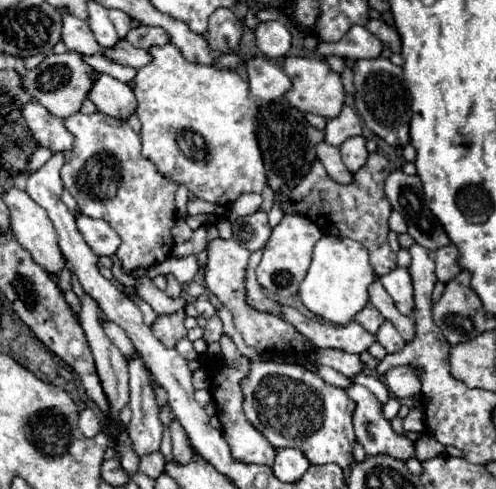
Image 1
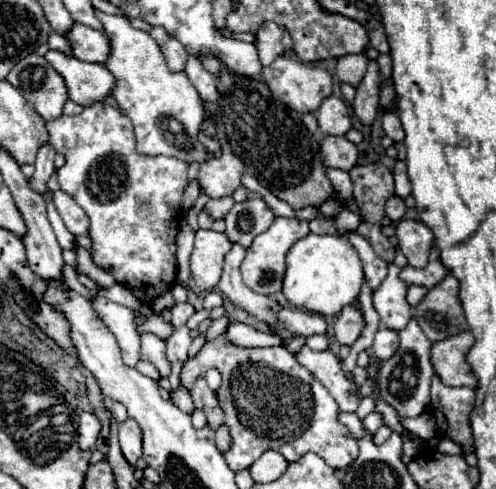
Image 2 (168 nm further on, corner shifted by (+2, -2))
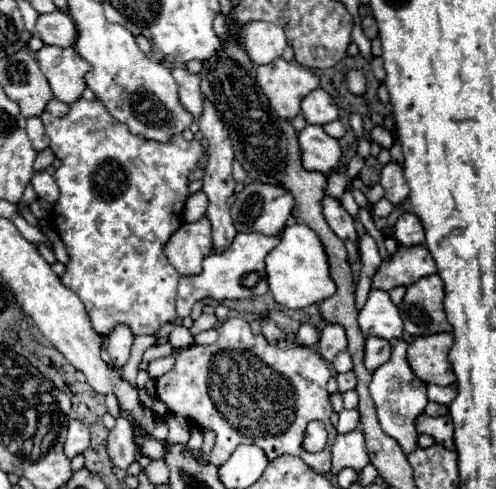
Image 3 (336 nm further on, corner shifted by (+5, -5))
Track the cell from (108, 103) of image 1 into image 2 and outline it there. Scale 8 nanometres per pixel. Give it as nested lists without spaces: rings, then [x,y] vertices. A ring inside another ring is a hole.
[[[48,51],[44,57],[64,77],[70,99],[82,107],[102,103],[116,89],[114,75],[104,65],[66,57],[58,51]]]

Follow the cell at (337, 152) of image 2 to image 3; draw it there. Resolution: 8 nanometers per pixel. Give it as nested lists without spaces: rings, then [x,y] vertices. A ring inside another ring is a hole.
[[[309,124],[299,132],[301,146],[301,164],[305,170],[315,170],[321,174],[329,174],[341,158],[341,148],[335,138],[325,134],[321,126]]]

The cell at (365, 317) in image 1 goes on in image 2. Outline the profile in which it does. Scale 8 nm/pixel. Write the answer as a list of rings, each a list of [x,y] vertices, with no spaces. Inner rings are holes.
[[[348,305],[346,309],[342,309],[340,317],[336,317],[334,335],[336,335],[340,345],[352,345],[364,327],[366,327],[366,321],[364,321],[362,311]]]

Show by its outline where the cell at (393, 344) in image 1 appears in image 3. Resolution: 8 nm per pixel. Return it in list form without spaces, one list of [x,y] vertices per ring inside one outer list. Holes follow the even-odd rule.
[[[369,336],[365,340],[365,366],[369,372],[385,364],[389,360],[389,354],[391,354],[391,342],[375,336]]]

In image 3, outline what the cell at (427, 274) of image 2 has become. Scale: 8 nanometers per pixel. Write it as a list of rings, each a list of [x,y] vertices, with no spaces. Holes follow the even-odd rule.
[[[417,244],[417,246],[397,246],[397,252],[389,260],[383,260],[381,266],[377,268],[377,272],[373,274],[371,288],[391,290],[395,286],[409,286],[415,280],[419,280],[423,276],[429,276],[429,274],[435,274],[435,260],[431,260],[431,254],[427,252],[427,248],[423,244]]]

